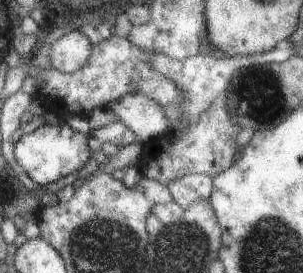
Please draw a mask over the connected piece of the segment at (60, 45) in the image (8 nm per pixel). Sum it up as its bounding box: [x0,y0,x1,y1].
[50,30,93,72]

